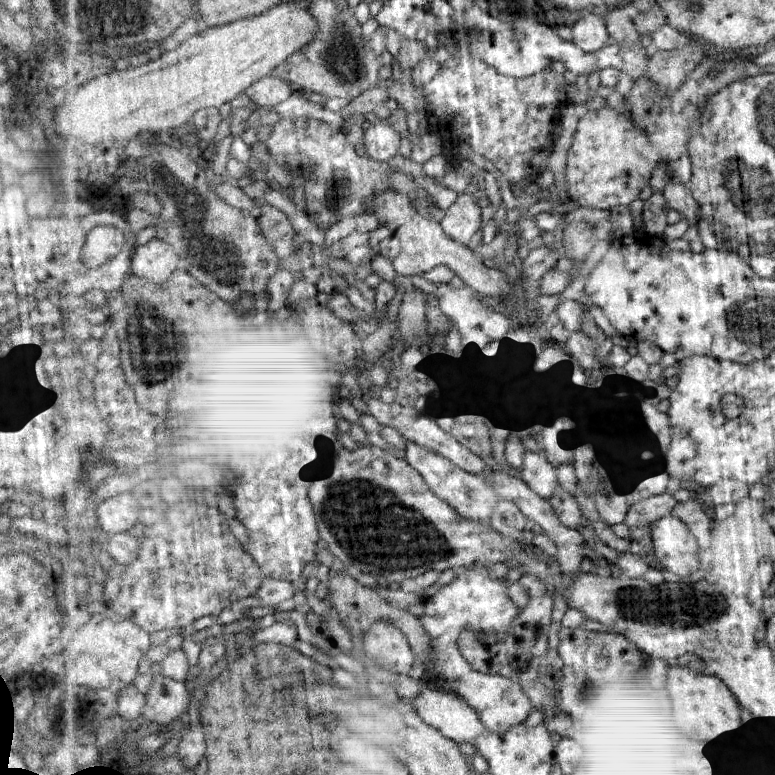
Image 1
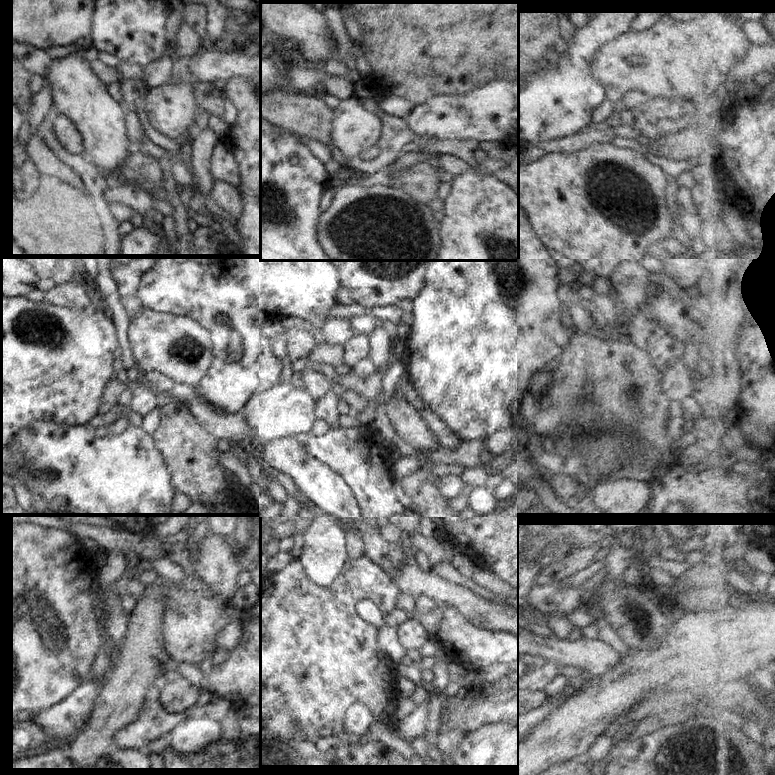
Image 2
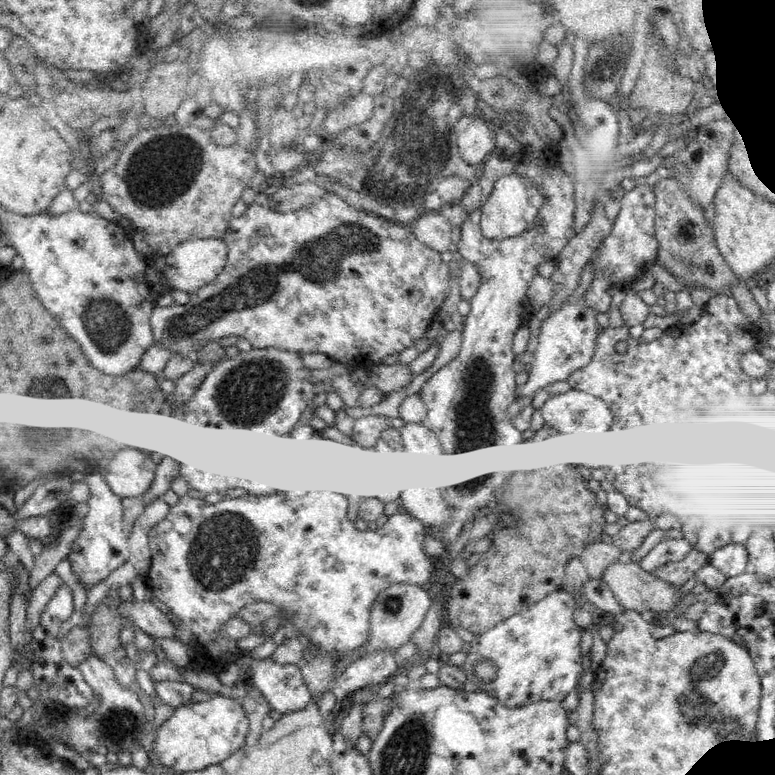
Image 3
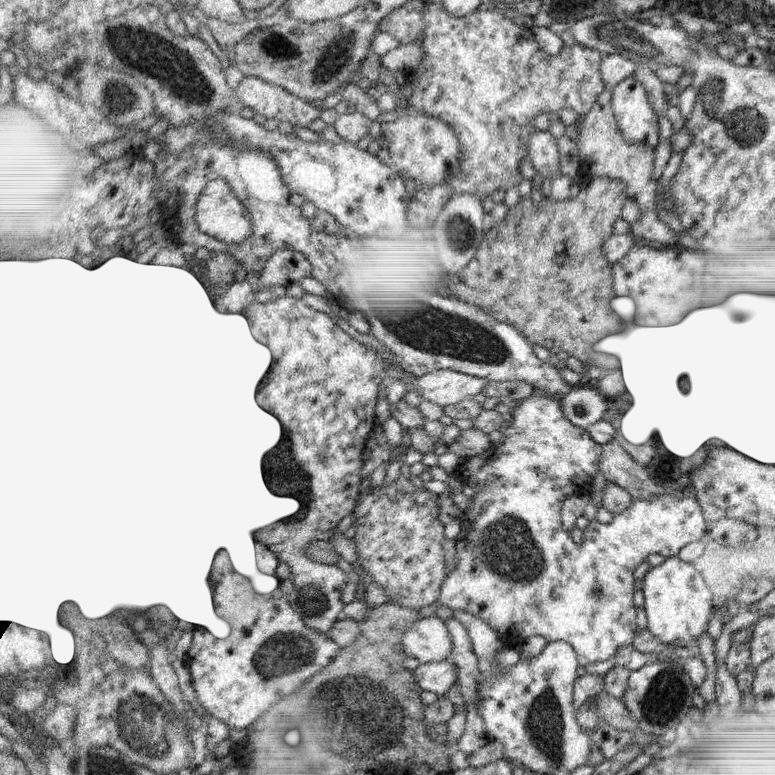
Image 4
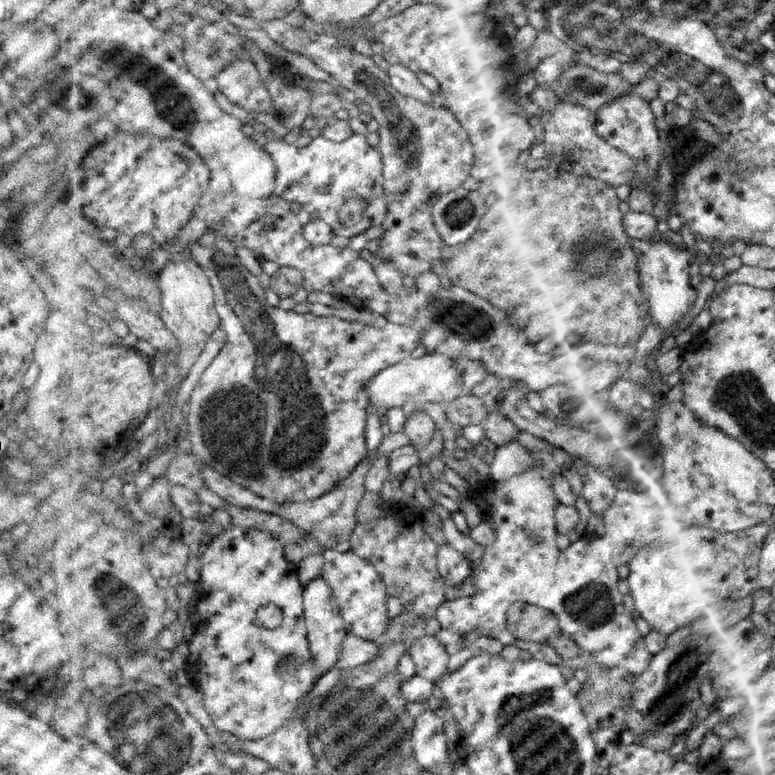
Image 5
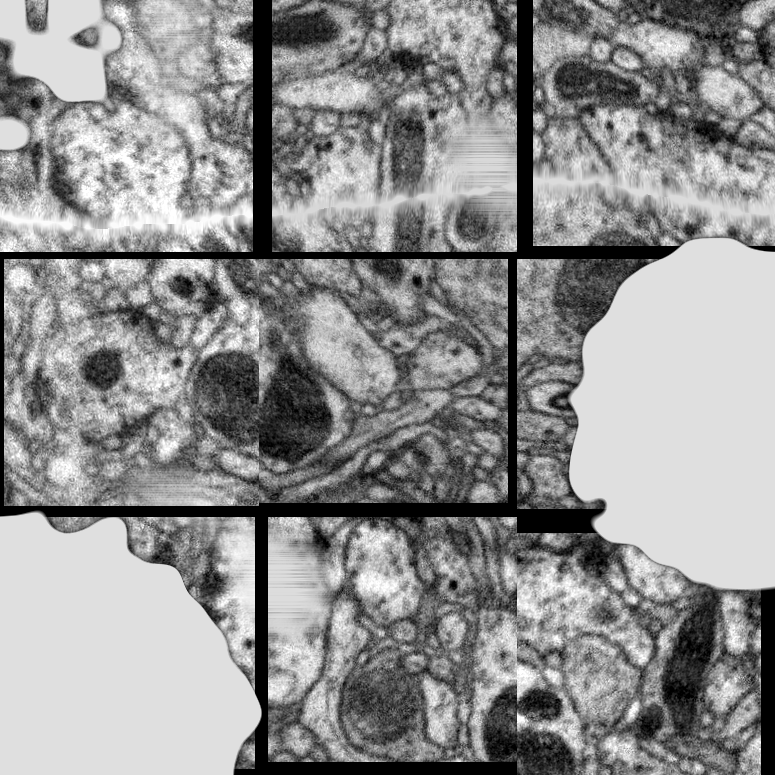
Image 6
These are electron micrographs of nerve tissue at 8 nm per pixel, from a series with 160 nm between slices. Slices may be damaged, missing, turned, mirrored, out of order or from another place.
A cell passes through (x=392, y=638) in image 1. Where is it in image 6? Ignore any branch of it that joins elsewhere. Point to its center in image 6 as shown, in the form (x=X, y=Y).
(x=452, y=631)

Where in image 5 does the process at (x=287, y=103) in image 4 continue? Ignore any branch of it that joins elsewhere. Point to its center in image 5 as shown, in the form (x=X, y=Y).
(x=241, y=83)

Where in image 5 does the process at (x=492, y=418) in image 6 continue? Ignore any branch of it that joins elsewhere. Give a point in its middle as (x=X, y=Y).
(x=467, y=411)

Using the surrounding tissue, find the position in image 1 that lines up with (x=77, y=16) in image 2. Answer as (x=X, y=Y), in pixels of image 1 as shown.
(x=693, y=762)

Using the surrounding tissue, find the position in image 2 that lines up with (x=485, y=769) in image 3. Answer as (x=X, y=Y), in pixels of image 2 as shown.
(x=11, y=414)

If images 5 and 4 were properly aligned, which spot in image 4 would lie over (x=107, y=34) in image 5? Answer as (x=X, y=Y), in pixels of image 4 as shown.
(x=124, y=24)

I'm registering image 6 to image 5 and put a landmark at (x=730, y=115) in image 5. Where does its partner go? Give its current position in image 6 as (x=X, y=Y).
(x=728, y=127)

